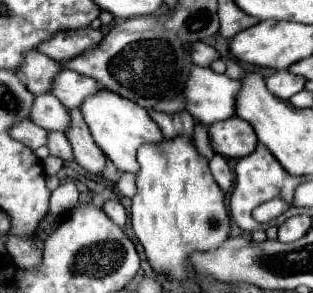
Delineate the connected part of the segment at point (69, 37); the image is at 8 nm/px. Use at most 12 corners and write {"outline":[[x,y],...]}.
{"outline":[[90,26],[56,32],[38,52],[60,62],[98,46]]}

